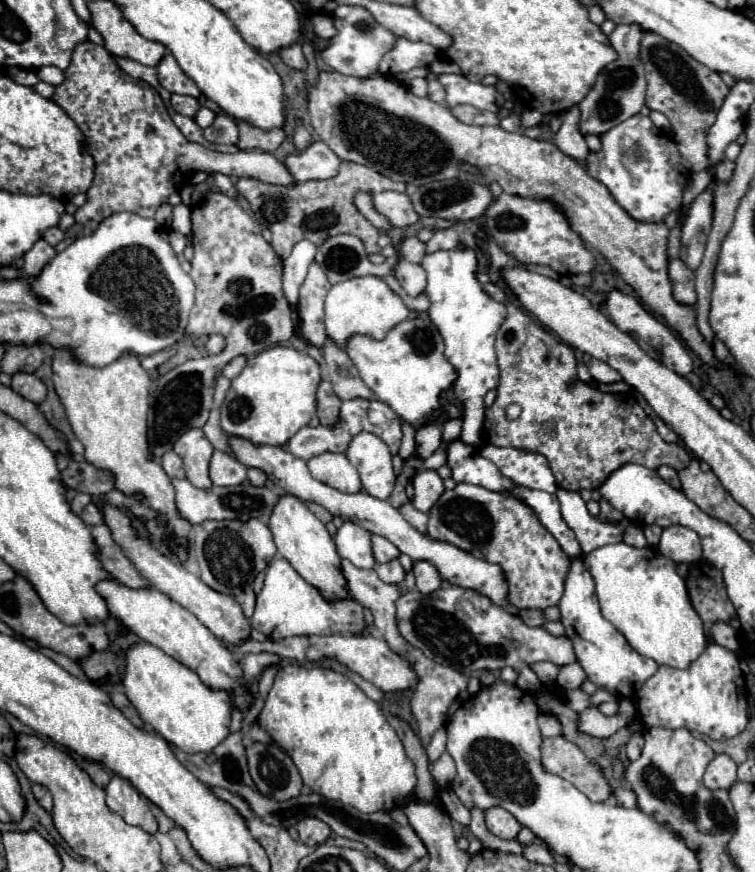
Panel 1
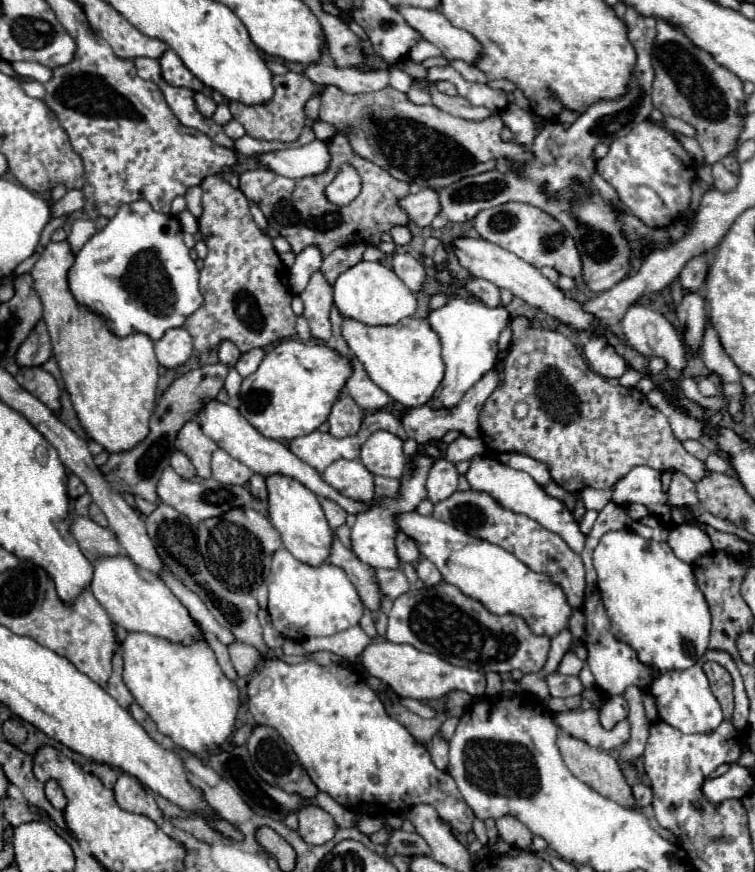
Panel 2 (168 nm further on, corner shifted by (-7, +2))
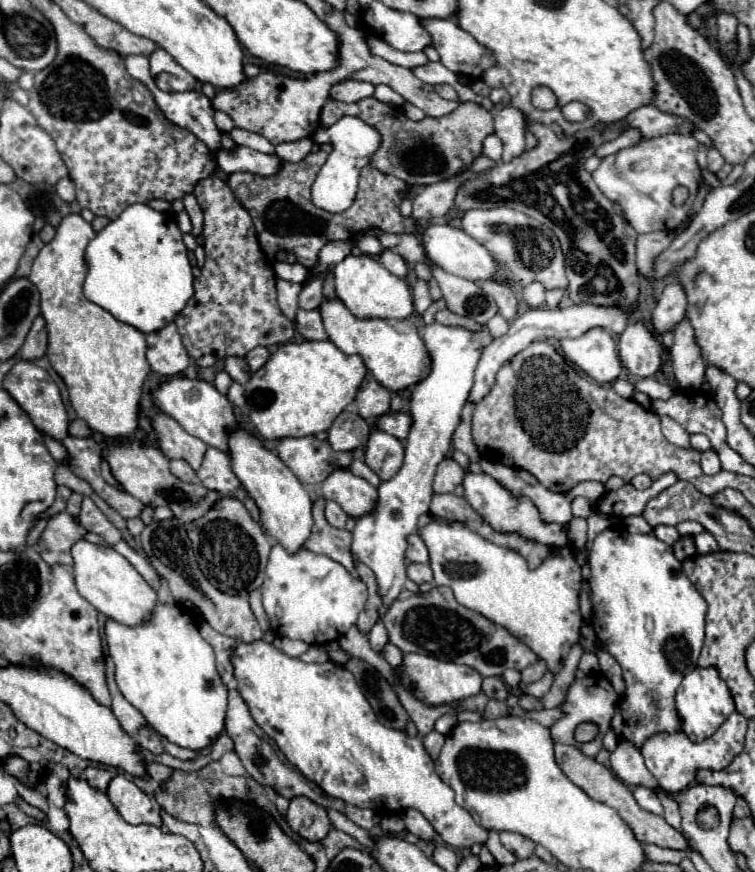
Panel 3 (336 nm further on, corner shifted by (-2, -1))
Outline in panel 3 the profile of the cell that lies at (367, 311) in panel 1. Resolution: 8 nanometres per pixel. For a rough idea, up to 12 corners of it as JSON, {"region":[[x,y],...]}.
{"region":[[367,254],[335,266],[335,294],[357,318],[407,318],[407,280]]}

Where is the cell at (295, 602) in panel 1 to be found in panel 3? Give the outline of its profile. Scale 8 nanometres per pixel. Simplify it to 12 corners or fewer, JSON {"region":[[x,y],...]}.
{"region":[[271,548],[273,634],[329,644],[367,602],[339,562]]}

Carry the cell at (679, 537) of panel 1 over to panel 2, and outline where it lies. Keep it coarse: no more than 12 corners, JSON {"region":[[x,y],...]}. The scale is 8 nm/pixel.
{"region":[[690,523],[672,527],[666,543],[684,563],[712,551],[710,537]]}

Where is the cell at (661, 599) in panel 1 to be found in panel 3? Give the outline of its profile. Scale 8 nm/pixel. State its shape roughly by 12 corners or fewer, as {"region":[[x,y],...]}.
{"region":[[607,528],[593,630],[623,670],[611,728],[679,732],[707,602],[673,546]]}

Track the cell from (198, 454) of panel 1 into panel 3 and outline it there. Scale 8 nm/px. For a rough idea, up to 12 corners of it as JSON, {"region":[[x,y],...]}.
{"region":[[171,416],[151,426],[167,458],[183,458],[199,470],[207,444]]}

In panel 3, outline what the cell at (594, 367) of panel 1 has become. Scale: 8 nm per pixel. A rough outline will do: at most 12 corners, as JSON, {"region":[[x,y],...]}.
{"region":[[607,330],[561,338],[565,360],[595,382],[619,378],[617,346]]}

